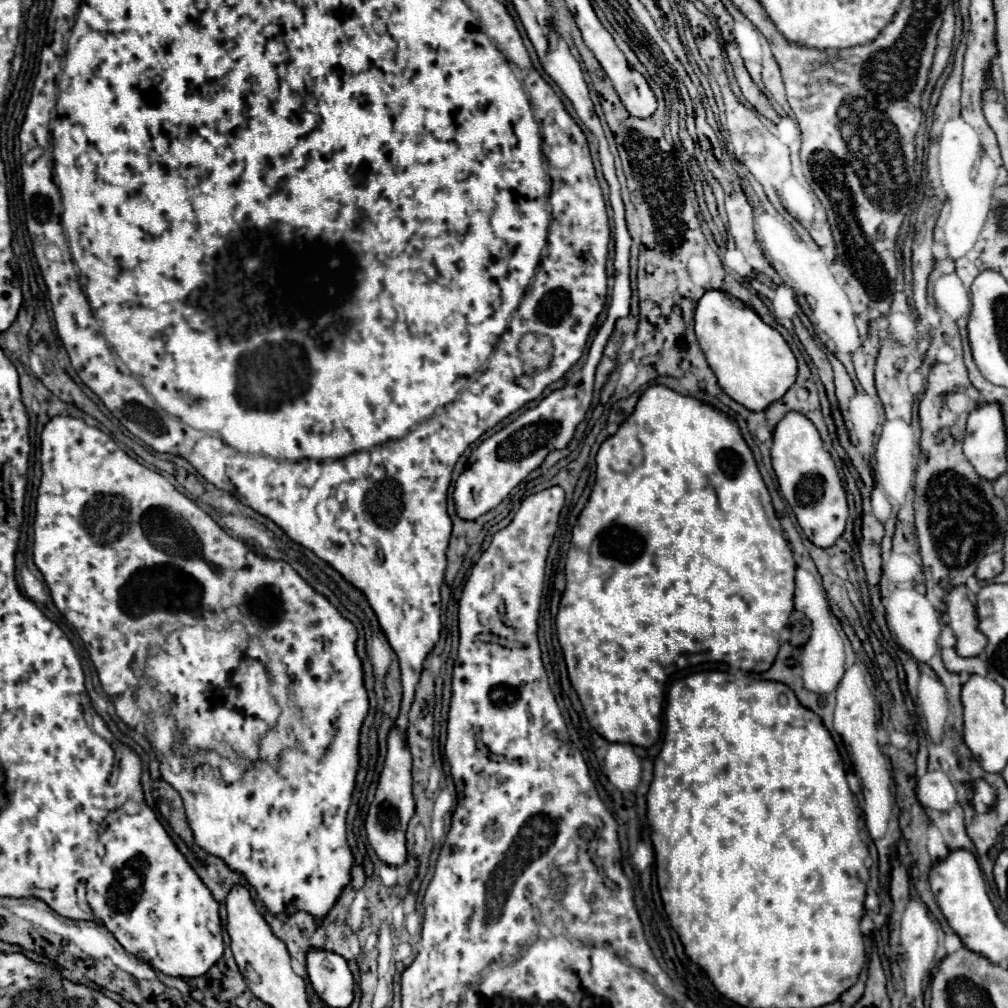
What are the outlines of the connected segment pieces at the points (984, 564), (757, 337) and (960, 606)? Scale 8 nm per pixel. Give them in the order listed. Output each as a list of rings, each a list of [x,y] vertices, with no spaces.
[[[988,554],[980,560],[976,578],[978,580],[992,580],[996,574],[1002,572],[1002,554]]]
[[[718,290],[706,292],[696,306],[694,322],[700,348],[716,374],[720,388],[744,408],[764,412],[768,404],[780,400],[796,382],[798,362],[786,340],[738,298]]]
[[[956,586],[944,598],[948,626],[956,636],[956,652],[960,656],[978,656],[986,646],[986,636],[978,630],[976,594],[966,586]]]

